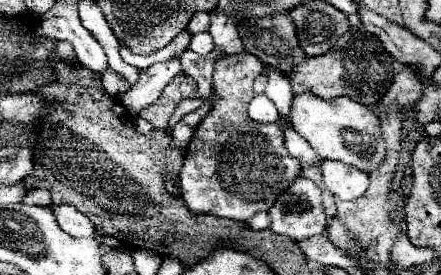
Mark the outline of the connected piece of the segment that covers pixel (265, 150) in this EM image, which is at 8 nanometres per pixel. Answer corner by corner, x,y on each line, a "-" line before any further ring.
252,54
222,56
222,58
218,58
216,64
214,64
214,82
212,82
212,86
214,86
214,90
216,90
216,100
214,100
214,106
212,106
212,110
208,112
208,116
196,126
194,136
192,136
188,148
186,148
184,166
182,166
182,170
180,170
180,190
182,190
182,198
184,198
184,202
188,204
188,208
190,208
194,214
214,214
214,216
222,216
222,218
230,218
230,220
250,220
250,218
252,218
256,212
260,212
260,210
268,212
268,210
272,208
272,204
278,200
280,192
288,190
288,186
292,184
292,180
296,180
296,178
302,176
302,168
300,168
298,160
292,158
292,156
286,152
286,148
284,148
284,134
282,134
280,126
278,126
278,124
258,124
258,122
254,122
254,120
248,116
248,104
250,104
250,100
256,96
252,84
254,84
254,80
262,74
262,70
264,70
264,64
262,64
256,56
252,56

